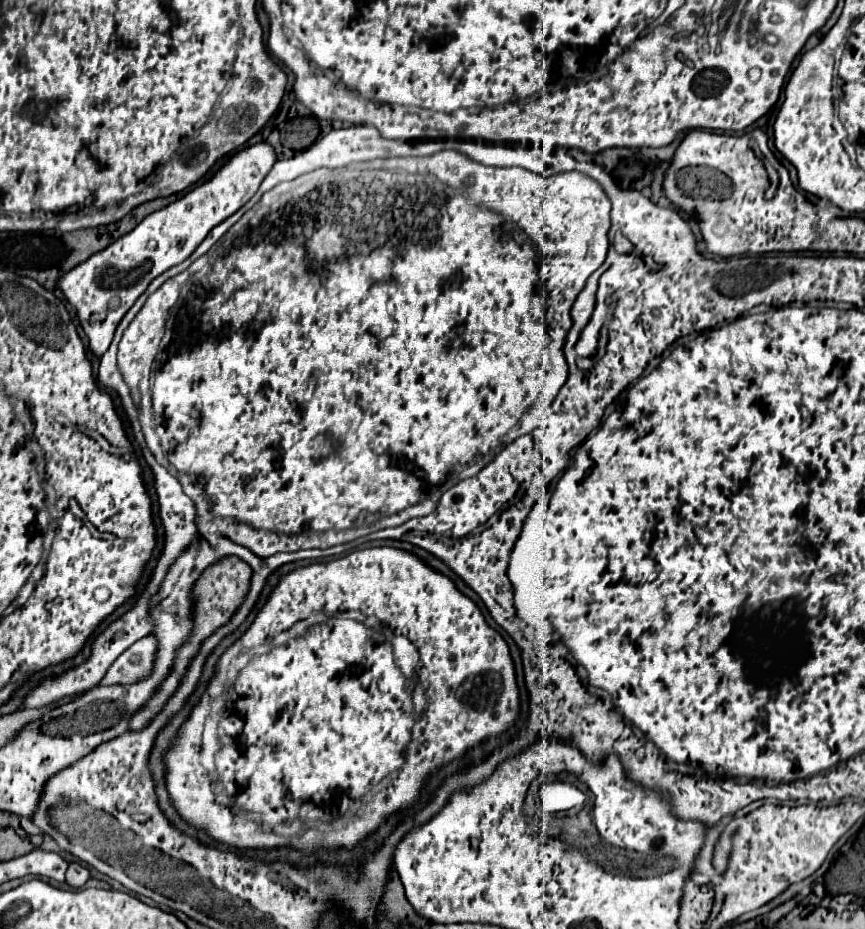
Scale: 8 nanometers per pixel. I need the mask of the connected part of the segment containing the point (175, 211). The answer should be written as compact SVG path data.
M255 143L237 151L213 173L213 177L193 187L171 205L151 213L133 231L125 233L103 251L93 253L87 261L57 279L57 289L75 307L79 325L85 331L95 357L101 357L109 349L117 323L145 287L169 267L185 261L217 223L241 209L255 195L275 161L275 149L269 143Z

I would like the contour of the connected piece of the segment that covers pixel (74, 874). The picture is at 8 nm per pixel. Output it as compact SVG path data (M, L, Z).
M71 863L71 869L67 871L67 883L71 887L83 887L87 879L89 879L89 869L79 863Z

